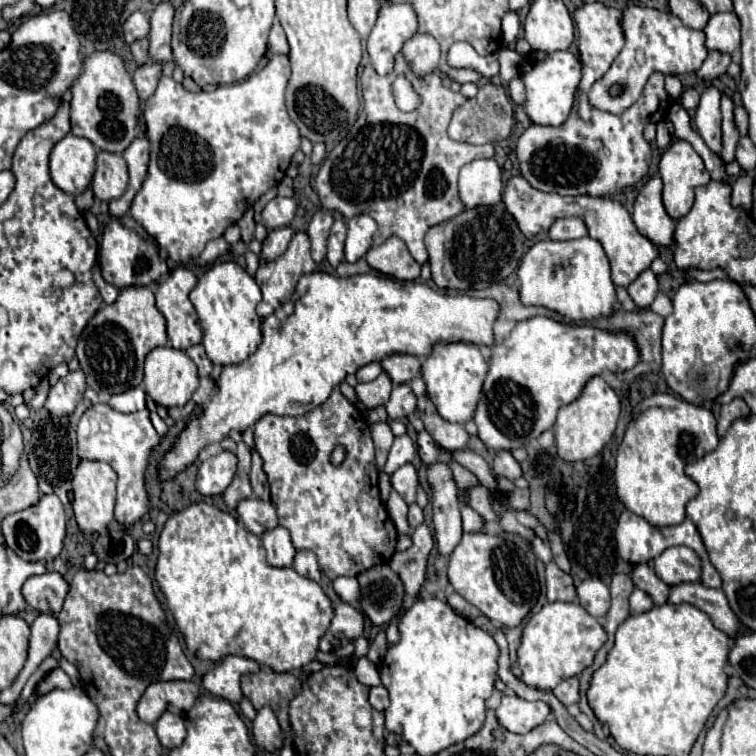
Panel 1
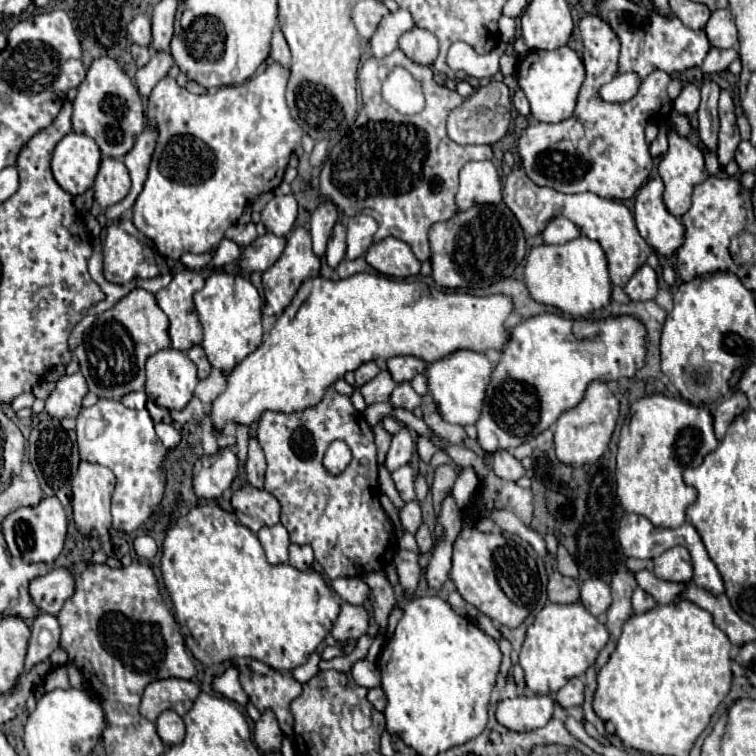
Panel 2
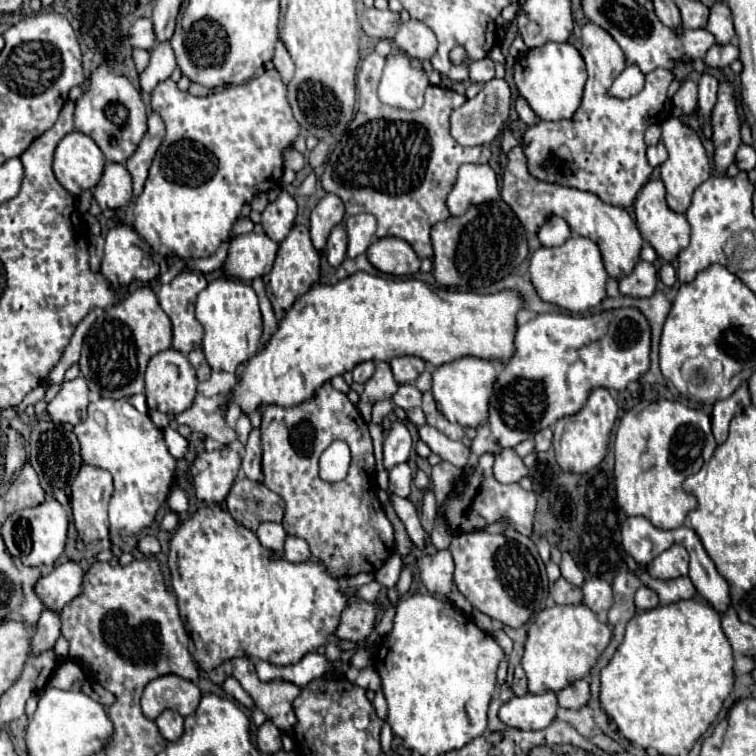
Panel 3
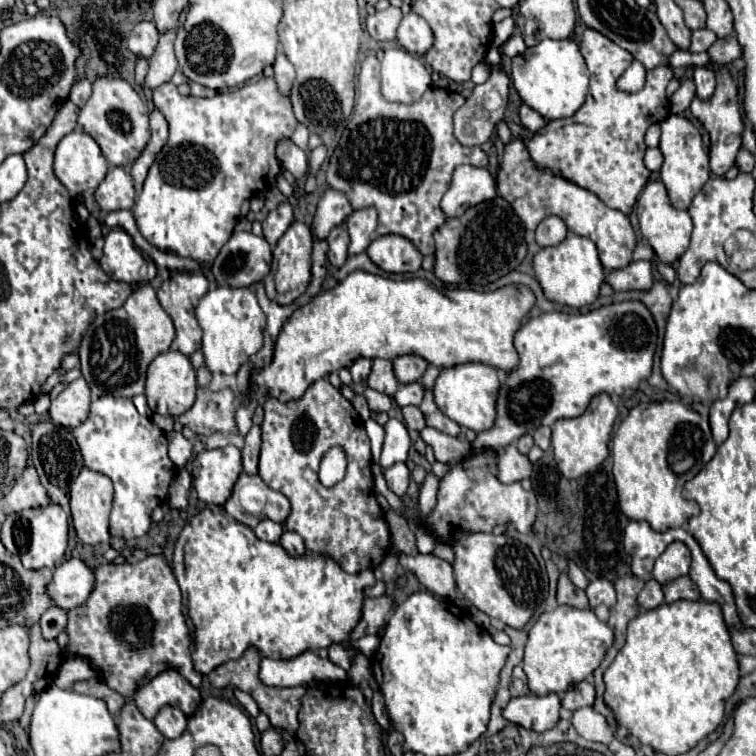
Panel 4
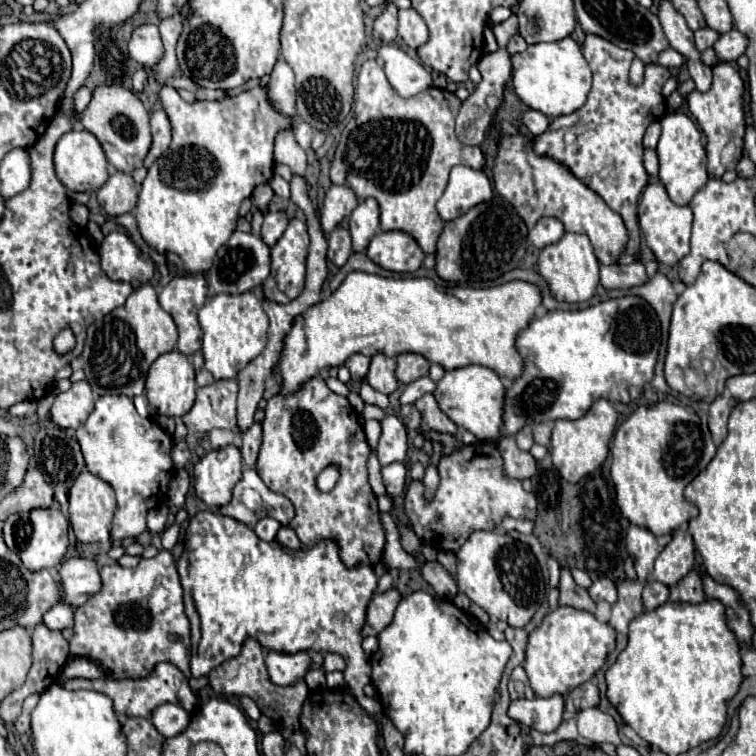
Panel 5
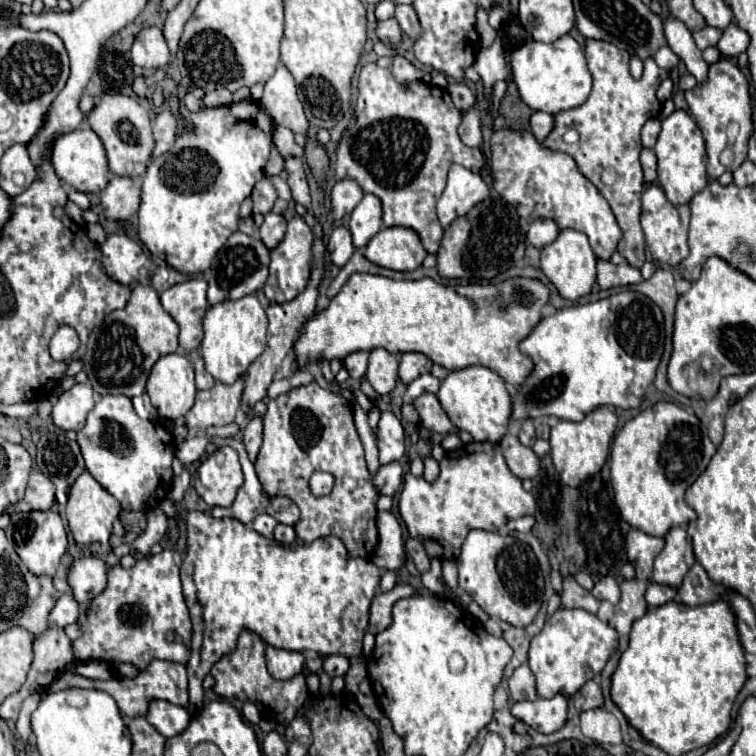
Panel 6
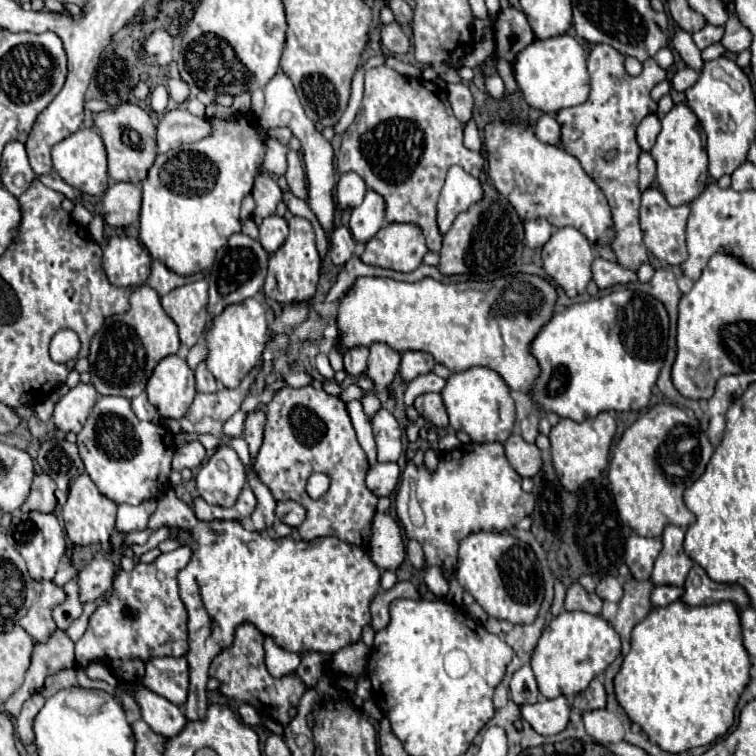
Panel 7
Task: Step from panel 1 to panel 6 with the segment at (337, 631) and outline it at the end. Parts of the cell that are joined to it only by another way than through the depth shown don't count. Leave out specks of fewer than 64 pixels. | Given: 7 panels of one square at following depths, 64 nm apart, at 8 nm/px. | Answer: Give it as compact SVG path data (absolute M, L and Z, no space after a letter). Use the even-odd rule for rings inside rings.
M398 584L394 586L390 592L378 592L372 600L370 606L370 624L368 624L368 632L370 634L378 634L384 628L388 628L392 624L392 606L400 600L400 598L408 598L414 594L416 590L412 586L404 586Z

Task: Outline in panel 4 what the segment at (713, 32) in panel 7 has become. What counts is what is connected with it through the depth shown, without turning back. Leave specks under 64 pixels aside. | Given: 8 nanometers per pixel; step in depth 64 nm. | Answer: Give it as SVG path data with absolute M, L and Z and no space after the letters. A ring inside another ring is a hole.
M708 28L695 30L692 32L688 51L692 54L706 52L714 44L714 40L716 40L716 34L712 30L708 30Z

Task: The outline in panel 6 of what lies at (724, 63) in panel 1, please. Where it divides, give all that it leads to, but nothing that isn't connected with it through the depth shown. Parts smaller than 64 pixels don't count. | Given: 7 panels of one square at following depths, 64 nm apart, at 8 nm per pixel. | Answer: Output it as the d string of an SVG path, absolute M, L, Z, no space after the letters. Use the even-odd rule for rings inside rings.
M732 22L732 24L724 30L724 34L722 34L722 38L718 40L716 48L720 50L722 56L726 56L726 58L736 58L738 54L742 54L742 52L748 48L748 44L750 44L750 36L748 36L744 30L740 30L740 28L736 26L736 22Z

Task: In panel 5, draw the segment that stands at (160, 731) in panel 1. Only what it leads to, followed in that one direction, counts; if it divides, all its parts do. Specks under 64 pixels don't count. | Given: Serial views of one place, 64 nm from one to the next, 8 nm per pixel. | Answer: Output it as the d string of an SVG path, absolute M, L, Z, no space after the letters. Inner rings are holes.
M162 704L152 712L152 724L164 738L178 736L188 726L190 714L176 704Z

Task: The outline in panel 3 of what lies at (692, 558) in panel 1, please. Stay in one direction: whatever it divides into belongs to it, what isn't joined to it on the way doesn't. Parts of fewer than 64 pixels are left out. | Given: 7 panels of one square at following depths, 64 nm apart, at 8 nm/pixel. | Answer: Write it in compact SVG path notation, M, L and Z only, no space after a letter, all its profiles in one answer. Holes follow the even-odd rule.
M674 544L666 552L654 558L650 574L658 580L672 580L680 576L688 576L688 552L684 546Z

